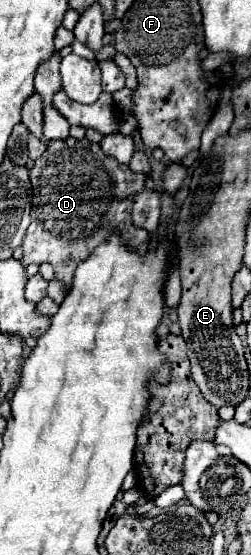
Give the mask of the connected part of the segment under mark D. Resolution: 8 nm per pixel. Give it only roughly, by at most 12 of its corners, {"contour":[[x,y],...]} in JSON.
{"contour":[[51,140],[31,168],[23,266],[75,264],[113,230],[135,250],[145,174],[99,144]]}

